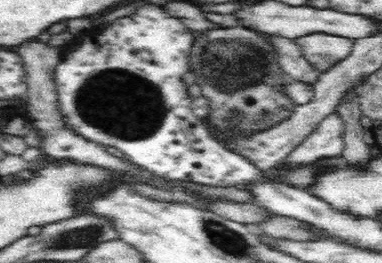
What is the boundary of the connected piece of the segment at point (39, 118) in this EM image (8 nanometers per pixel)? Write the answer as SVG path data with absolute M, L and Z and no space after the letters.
M37 37L27 41L27 43L21 43L17 47L17 53L22 57L22 63L25 73L29 82L29 94L31 94L31 103L29 103L29 116L33 118L33 126L40 133L42 141L40 143L40 150L43 155L53 157L55 159L73 159L74 162L81 163L93 163L101 164L107 168L113 168L113 170L119 170L119 172L129 175L130 179L137 180L149 180L153 184L164 184L168 180L157 178L156 175L152 175L142 167L138 167L134 163L129 162L126 158L117 157L107 152L98 143L91 143L90 141L84 141L72 133L72 131L65 130L65 126L61 124L62 119L56 111L57 92L52 78L54 67L62 60L61 49L59 47L53 47L53 45L47 45L43 41L39 41Z

